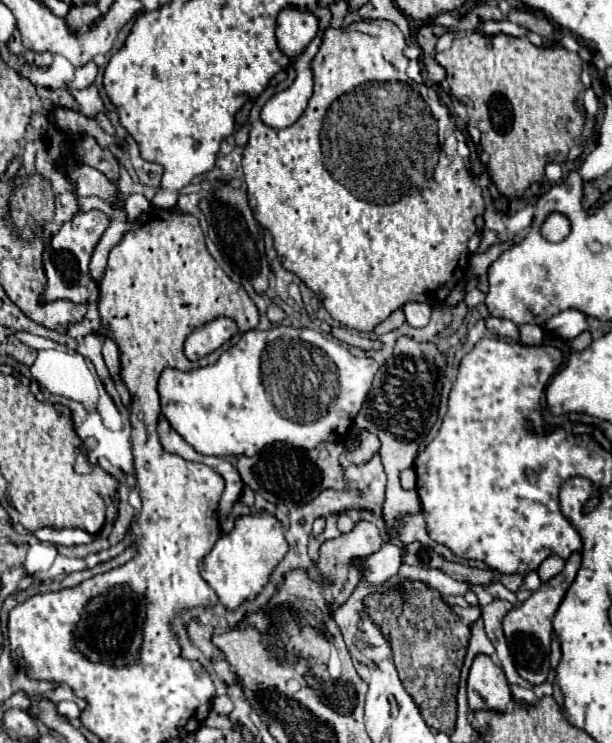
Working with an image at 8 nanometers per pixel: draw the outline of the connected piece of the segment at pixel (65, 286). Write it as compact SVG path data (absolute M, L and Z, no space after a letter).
M80 211L78 215L74 215L70 223L62 225L58 235L52 237L50 245L44 251L44 269L46 269L48 283L40 295L40 303L58 301L58 299L66 299L72 303L96 303L98 301L98 285L90 277L88 263L90 263L94 247L100 241L100 235L104 235L104 231L108 229L108 223L110 219L102 211L90 211L90 213Z

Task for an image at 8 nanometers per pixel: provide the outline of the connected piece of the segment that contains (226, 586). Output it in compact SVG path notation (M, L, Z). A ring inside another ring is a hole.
M256 511L254 515L236 519L234 531L216 541L212 551L200 563L200 575L216 591L220 603L228 611L234 611L244 601L256 599L256 595L268 585L274 567L280 563L286 551L288 543L280 521L266 511Z

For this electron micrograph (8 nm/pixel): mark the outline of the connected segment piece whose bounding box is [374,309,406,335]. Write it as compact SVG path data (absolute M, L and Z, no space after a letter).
M398 309L398 311L394 311L394 315L390 315L384 323L380 323L376 329L374 329L374 333L376 335L384 335L384 333L390 333L390 331L394 331L394 329L398 329L402 323L406 321L406 317L404 317L404 313L402 313L402 309Z

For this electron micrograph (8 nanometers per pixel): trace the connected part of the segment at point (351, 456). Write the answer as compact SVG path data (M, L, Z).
M358 431L360 435L360 447L356 451L348 451L346 457L350 463L360 465L360 463L368 463L368 459L372 459L374 455L380 453L380 441L376 435L370 435L366 431Z

